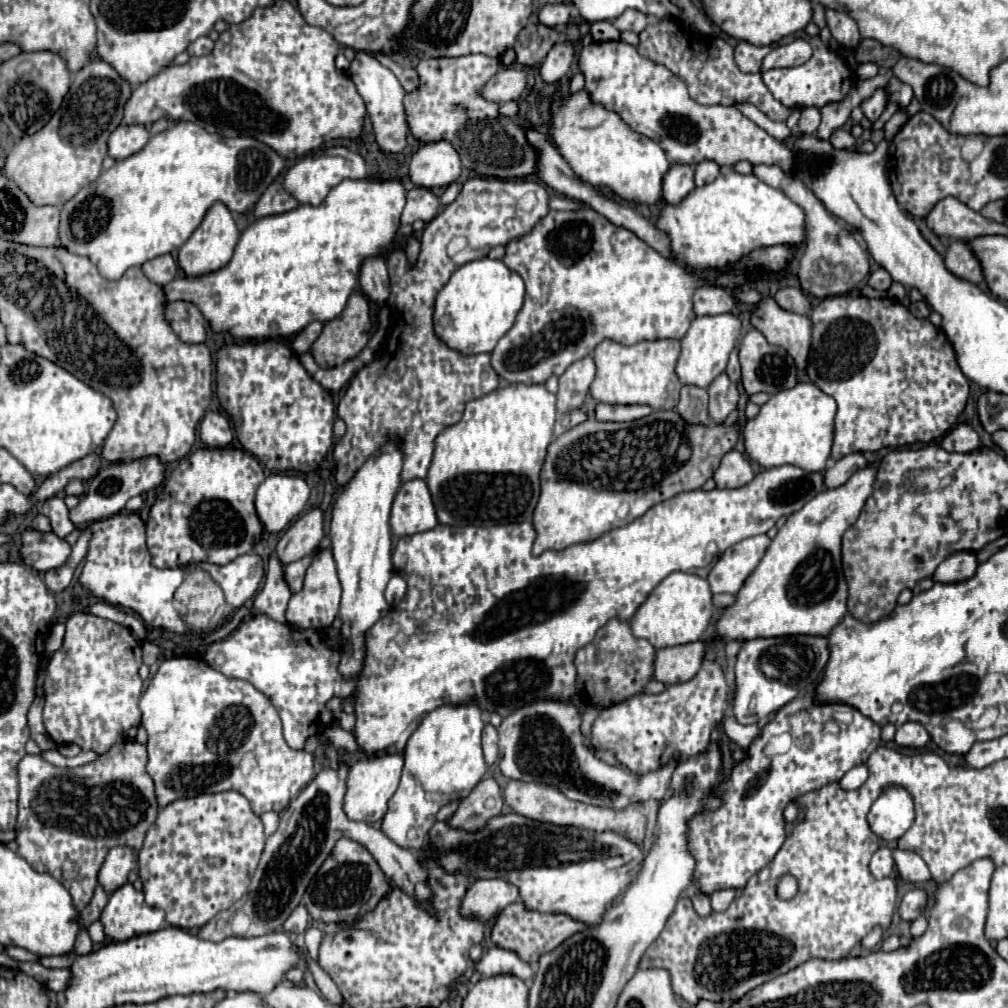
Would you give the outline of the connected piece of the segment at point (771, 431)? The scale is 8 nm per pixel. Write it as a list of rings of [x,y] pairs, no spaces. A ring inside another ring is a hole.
[[[798,383],[788,391],[772,395],[768,403],[760,407],[760,413],[754,419],[748,419],[744,427],[746,453],[766,469],[790,463],[808,473],[824,471],[834,439],[834,415],[836,401],[830,395],[814,383]]]

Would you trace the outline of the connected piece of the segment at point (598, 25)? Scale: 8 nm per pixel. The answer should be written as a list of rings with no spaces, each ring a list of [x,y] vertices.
[[[599,21],[592,23],[590,32],[596,42],[620,39],[620,32],[609,21]]]

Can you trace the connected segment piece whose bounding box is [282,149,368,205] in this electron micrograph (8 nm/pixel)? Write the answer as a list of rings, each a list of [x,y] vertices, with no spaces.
[[[340,149],[338,155],[322,155],[322,157],[306,155],[306,157],[302,157],[298,163],[294,163],[286,171],[282,185],[300,203],[320,205],[324,201],[324,197],[328,195],[328,191],[332,187],[336,187],[340,181],[344,181],[344,179],[366,179],[366,177],[368,177],[368,171],[366,171],[364,159],[358,153],[352,153],[348,149]]]

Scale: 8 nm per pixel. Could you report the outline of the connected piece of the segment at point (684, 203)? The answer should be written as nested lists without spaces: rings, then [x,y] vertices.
[[[722,167],[716,181],[702,187],[694,187],[678,205],[666,203],[654,225],[660,231],[668,233],[674,257],[696,269],[726,269],[734,261],[748,255],[752,249],[766,245],[780,245],[780,243],[800,245],[806,239],[804,211],[800,211],[800,207],[794,201],[790,201],[780,189],[762,183],[752,173],[740,175],[732,167]]]

